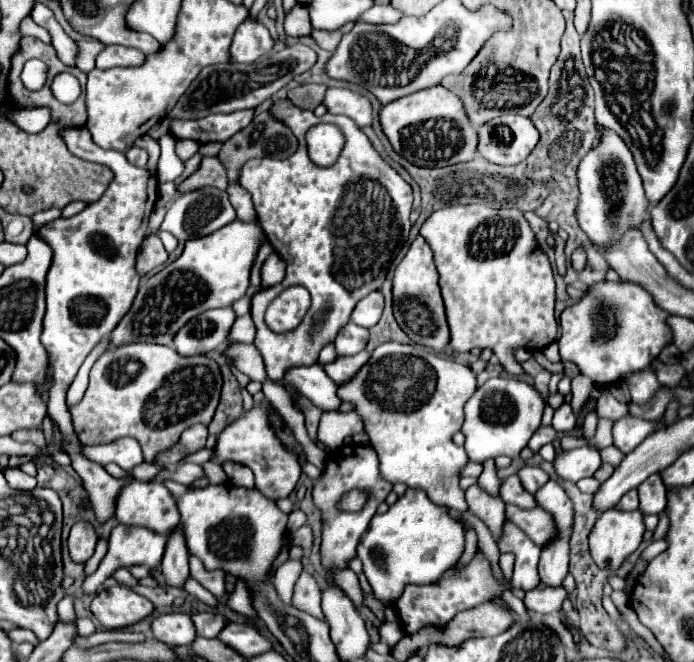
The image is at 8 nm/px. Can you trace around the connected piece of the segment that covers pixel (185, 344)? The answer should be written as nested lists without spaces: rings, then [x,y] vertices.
[[[232,308],[202,312],[176,334],[174,346],[182,356],[194,356],[218,350],[226,344],[234,320],[236,314]]]

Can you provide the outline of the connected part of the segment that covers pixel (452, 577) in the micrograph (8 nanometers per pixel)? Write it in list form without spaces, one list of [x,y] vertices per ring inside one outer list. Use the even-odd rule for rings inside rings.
[[[476,554],[464,570],[458,572],[456,568],[450,568],[434,584],[428,584],[428,586],[410,584],[410,586],[406,586],[404,594],[396,600],[396,608],[398,608],[400,622],[402,622],[404,630],[416,632],[418,628],[422,628],[426,624],[446,624],[458,612],[468,610],[468,608],[476,608],[478,604],[488,602],[490,596],[500,596],[500,594],[502,594],[502,586],[496,582],[494,576],[488,576],[488,560],[480,554]]]

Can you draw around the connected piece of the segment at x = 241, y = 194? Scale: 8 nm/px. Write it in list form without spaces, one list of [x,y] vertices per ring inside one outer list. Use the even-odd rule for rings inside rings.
[[[228,184],[228,196],[230,196],[230,202],[232,202],[236,214],[238,214],[238,220],[244,220],[244,222],[256,220],[256,212],[254,212],[250,194],[240,184]]]

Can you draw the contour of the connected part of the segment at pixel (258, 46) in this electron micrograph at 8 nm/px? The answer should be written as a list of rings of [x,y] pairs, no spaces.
[[[246,18],[238,32],[234,34],[234,42],[230,48],[232,62],[254,62],[260,56],[268,54],[274,40],[264,24],[260,24],[256,18]]]

